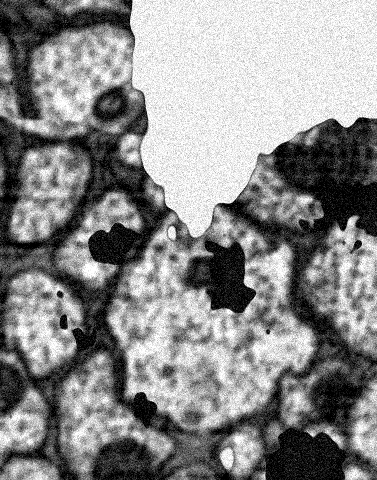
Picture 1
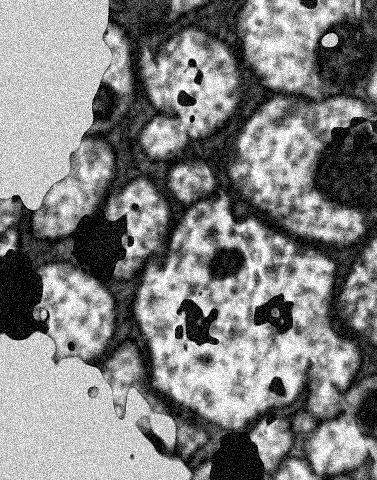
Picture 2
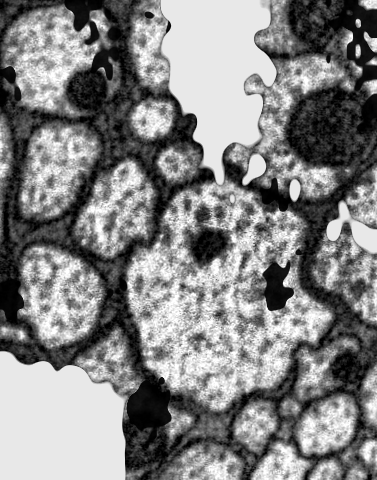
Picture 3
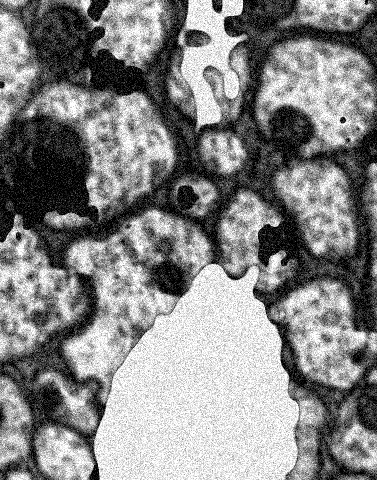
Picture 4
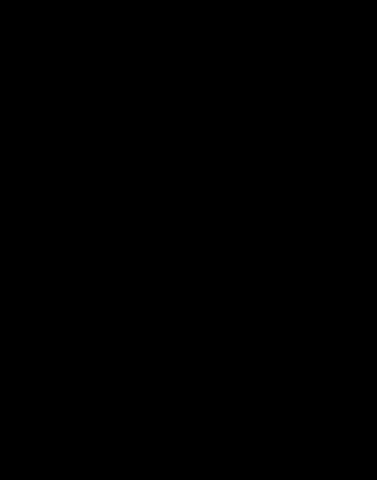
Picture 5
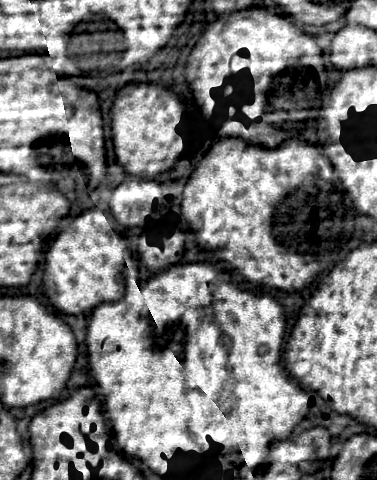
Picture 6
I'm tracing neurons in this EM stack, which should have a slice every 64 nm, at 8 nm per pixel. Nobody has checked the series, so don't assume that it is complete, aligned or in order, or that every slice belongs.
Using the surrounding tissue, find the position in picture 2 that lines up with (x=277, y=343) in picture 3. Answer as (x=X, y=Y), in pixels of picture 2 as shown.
(x=291, y=362)

